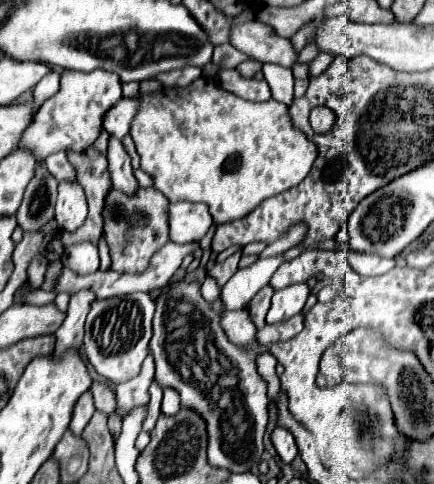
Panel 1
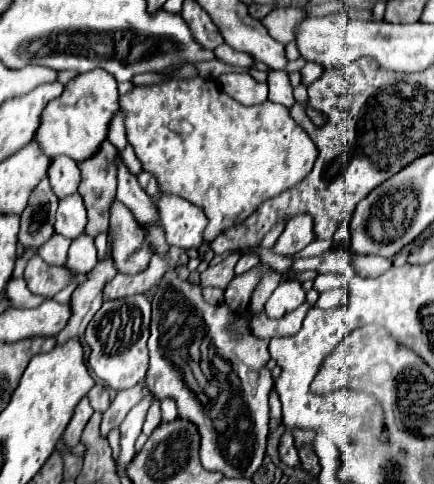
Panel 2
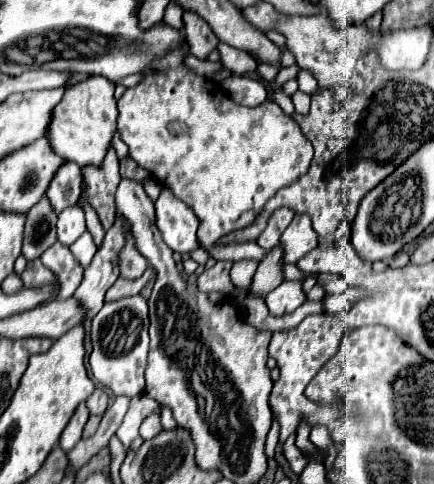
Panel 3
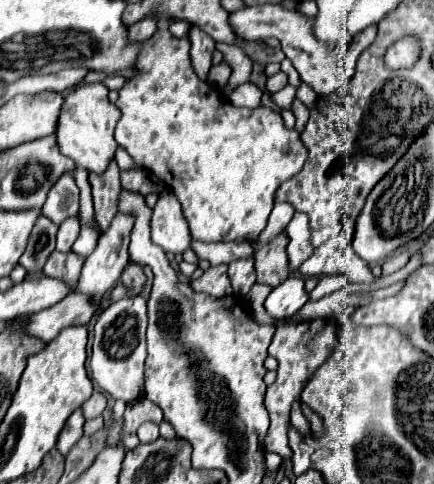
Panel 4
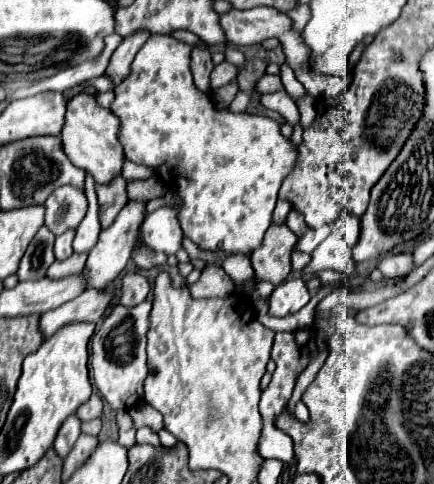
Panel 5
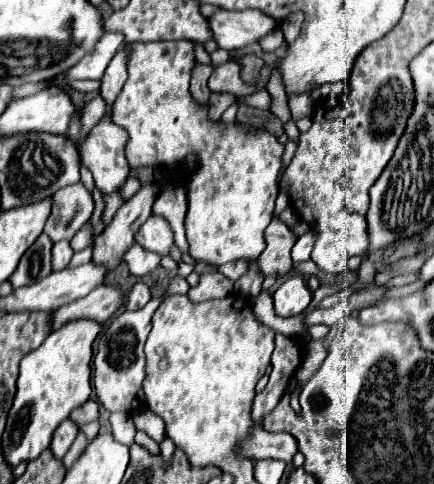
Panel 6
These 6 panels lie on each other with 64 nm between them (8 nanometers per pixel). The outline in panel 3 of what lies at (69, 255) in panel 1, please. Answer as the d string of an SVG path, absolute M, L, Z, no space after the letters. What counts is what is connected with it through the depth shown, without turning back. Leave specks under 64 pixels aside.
M86 230L72 246L70 246L70 252L74 254L74 258L82 264L82 266L88 266L88 262L92 262L90 258L96 254L96 244L92 240L92 234Z

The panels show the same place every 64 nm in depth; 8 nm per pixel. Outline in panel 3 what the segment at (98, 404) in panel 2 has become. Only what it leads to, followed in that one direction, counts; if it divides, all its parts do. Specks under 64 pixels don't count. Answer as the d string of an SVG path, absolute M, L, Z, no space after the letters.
M96 388L94 394L86 400L86 406L88 406L90 414L104 414L104 410L108 406L108 394L102 388Z

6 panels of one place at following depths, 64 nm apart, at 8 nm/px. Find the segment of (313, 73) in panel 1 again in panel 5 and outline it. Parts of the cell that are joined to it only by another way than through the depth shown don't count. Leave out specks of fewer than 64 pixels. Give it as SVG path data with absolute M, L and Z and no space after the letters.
M304 96L304 98L300 98L300 102L298 102L298 108L300 108L300 124L302 124L302 128L308 128L310 124L312 124L312 120L314 120L314 116L316 116L316 110L314 110L314 102L312 102L312 96Z

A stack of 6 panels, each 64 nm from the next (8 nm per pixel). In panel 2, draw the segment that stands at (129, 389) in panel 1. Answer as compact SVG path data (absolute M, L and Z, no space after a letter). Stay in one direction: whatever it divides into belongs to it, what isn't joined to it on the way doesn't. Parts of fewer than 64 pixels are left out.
M142 380L140 384L136 384L136 388L130 388L126 392L118 392L114 402L110 404L108 412L102 414L102 424L100 424L100 434L106 438L110 430L118 428L122 424L122 420L126 418L128 410L136 404L136 400L142 400L148 394L146 388L146 380Z

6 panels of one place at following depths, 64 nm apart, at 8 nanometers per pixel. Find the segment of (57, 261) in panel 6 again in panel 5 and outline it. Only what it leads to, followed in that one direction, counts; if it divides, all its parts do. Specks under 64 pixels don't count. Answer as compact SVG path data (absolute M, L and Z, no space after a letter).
M74 230L64 232L64 236L56 236L56 244L54 244L56 260L66 260L72 254L72 238L74 238Z

